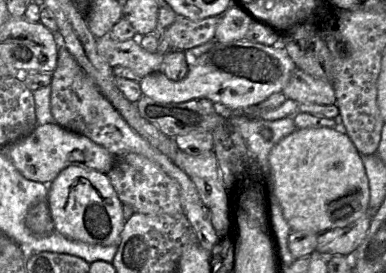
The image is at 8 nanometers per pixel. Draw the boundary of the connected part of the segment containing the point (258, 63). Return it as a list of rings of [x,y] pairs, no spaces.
[[[246,40],[215,41],[193,65],[188,66],[182,80],[170,80],[163,72],[157,71],[141,78],[139,86],[143,96],[157,102],[180,103],[206,98],[213,104],[224,104],[230,111],[239,112],[282,92],[295,69],[295,63],[279,45],[267,46]]]

